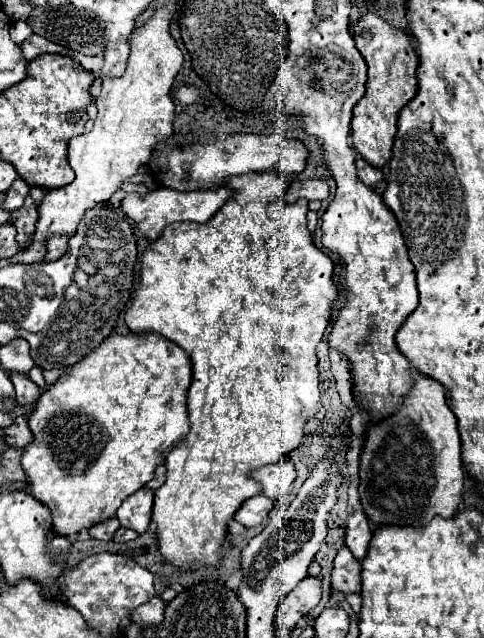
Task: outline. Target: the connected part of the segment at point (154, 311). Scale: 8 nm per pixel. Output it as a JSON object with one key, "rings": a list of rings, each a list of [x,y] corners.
{"rings":[[[242,174],[242,176],[232,176],[226,180],[226,186],[234,190],[234,194],[228,198],[228,202],[214,214],[212,220],[206,224],[192,224],[192,222],[178,222],[160,234],[156,242],[150,244],[150,248],[142,256],[142,270],[140,270],[140,286],[136,290],[134,302],[128,308],[124,322],[130,328],[130,332],[156,332],[180,348],[184,348],[192,360],[192,384],[188,388],[188,420],[190,420],[190,432],[184,440],[174,446],[166,458],[166,482],[154,492],[154,510],[152,510],[152,522],[156,522],[156,538],[158,538],[158,548],[162,558],[180,568],[180,570],[196,570],[200,566],[218,566],[220,564],[220,548],[222,540],[228,534],[228,522],[234,518],[238,508],[252,496],[262,492],[262,486],[250,478],[254,470],[266,466],[266,464],[276,464],[284,456],[288,456],[294,448],[300,446],[304,434],[304,428],[308,420],[312,420],[318,414],[318,404],[320,404],[320,378],[318,378],[318,360],[316,360],[316,344],[324,338],[324,332],[328,328],[330,312],[336,304],[336,286],[332,282],[332,260],[320,252],[306,226],[306,212],[308,212],[308,202],[300,200],[294,204],[282,202],[282,194],[288,186],[288,182],[276,174]]]}

